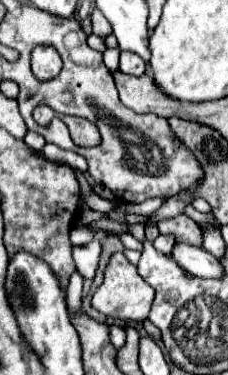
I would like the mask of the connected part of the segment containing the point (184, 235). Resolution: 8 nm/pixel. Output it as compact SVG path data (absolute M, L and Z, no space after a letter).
M186 215L164 219L158 223L158 229L162 235L172 235L176 243L190 243L190 245L202 247L202 239L204 239L202 227Z

